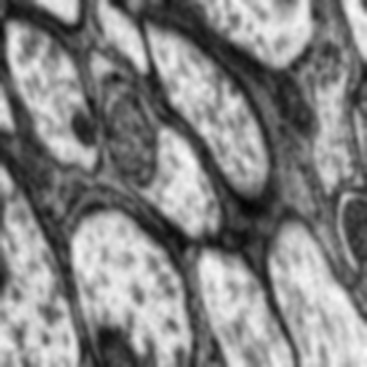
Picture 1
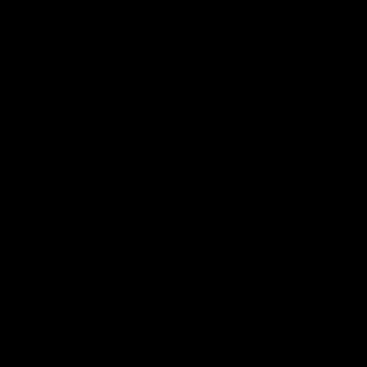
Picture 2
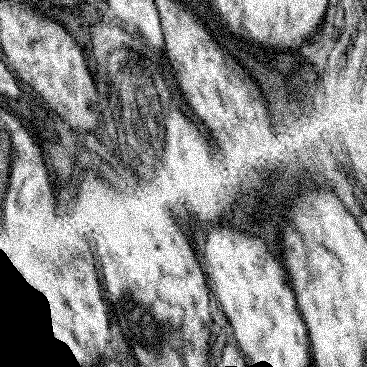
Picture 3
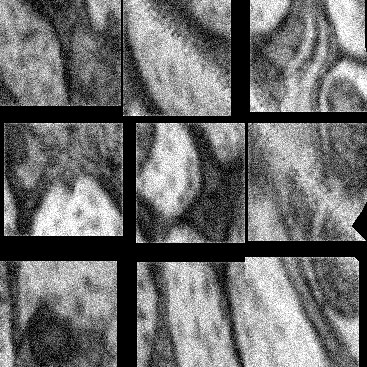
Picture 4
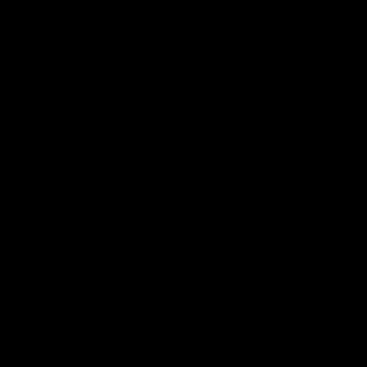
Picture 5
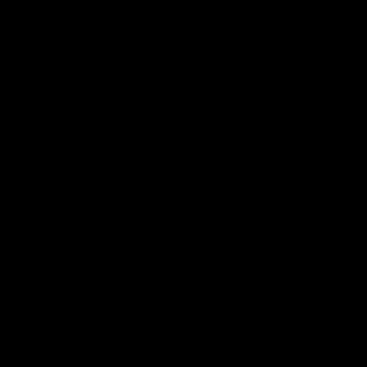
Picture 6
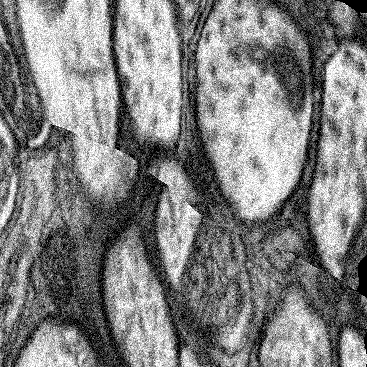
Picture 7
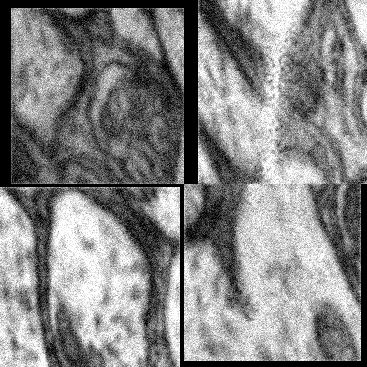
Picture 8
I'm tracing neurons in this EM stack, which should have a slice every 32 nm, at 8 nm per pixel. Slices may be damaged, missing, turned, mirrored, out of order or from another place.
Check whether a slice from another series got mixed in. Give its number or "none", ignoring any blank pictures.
none

